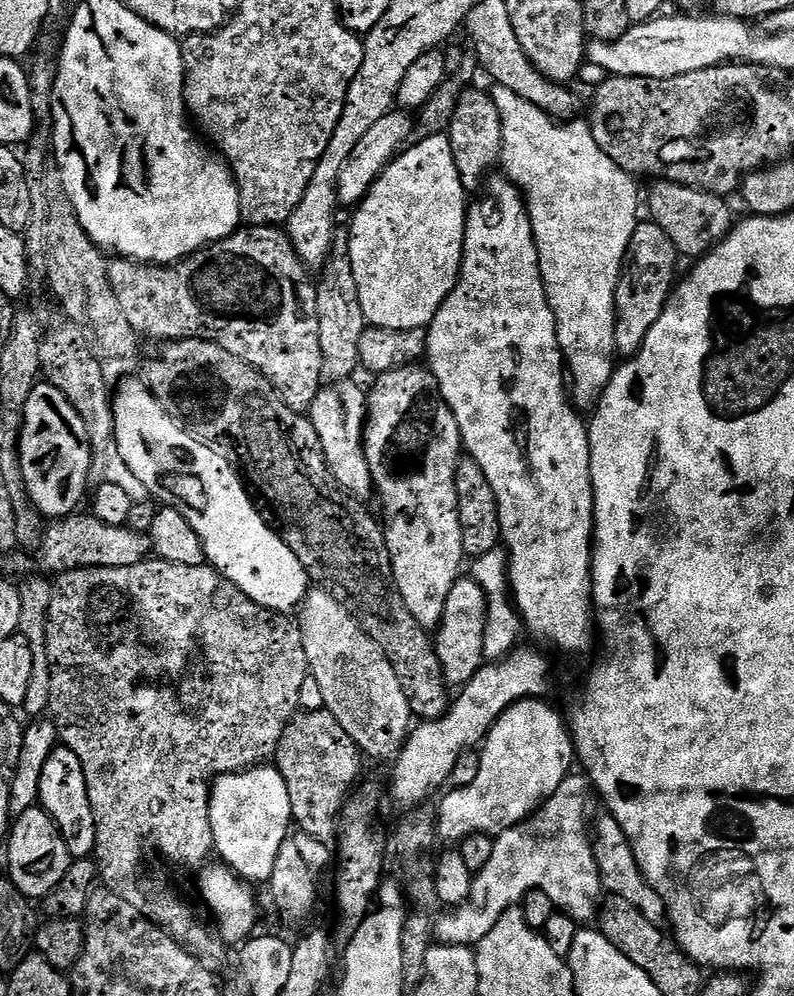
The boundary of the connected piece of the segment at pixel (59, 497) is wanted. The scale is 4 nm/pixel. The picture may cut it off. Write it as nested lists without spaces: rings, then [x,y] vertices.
[[[47,382],[37,383],[26,402],[22,415],[22,427],[19,429],[19,450],[22,477],[25,478],[26,490],[34,506],[45,518],[63,518],[73,515],[84,496],[84,488],[89,487],[88,475],[92,469],[92,447],[88,441],[86,422],[78,418],[78,410],[70,406],[66,394]]]

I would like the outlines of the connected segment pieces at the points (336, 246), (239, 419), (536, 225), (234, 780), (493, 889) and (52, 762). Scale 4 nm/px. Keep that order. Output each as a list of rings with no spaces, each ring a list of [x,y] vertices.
[[[344,234],[337,235],[336,241],[332,244],[332,255],[328,258],[328,263],[322,269],[322,275],[319,277],[316,293],[318,294],[318,334],[322,342],[322,366],[324,375],[329,381],[339,382],[355,377],[355,372],[360,368],[360,359],[358,358],[358,342],[362,338],[366,321],[362,302],[360,301],[361,281],[356,281],[356,272],[352,269],[352,260],[348,257],[348,240]]]
[[[169,340],[157,348],[160,349],[156,357],[146,364],[146,383],[156,401],[207,448],[213,448],[228,464],[242,469],[248,495],[265,524],[275,525],[309,577],[326,589],[364,627],[364,633],[378,642],[386,658],[390,658],[390,666],[394,666],[394,674],[398,674],[398,682],[402,682],[402,690],[406,690],[413,717],[421,721],[442,718],[448,712],[450,685],[444,680],[433,637],[429,629],[423,628],[414,614],[406,610],[406,602],[402,602],[381,521],[368,513],[364,505],[367,503],[348,495],[332,477],[311,419],[295,412],[257,368],[214,342]]]
[[[499,86],[493,87],[490,92],[494,98],[494,106],[498,106],[498,114],[502,114],[502,142],[504,150],[502,153],[502,168],[505,168],[507,179],[511,180],[520,189],[525,204],[528,205],[528,217],[532,222],[534,230],[534,242],[538,250],[538,262],[540,263],[540,273],[544,289],[548,295],[550,306],[554,310],[556,319],[556,329],[558,330],[558,342],[560,343],[560,353],[564,356],[564,363],[575,377],[575,389],[570,400],[581,413],[588,414],[601,403],[602,397],[608,391],[608,385],[613,383],[614,373],[618,367],[618,353],[614,342],[614,330],[616,329],[616,291],[620,281],[620,273],[624,270],[624,257],[628,255],[630,238],[634,234],[638,223],[636,215],[642,212],[642,188],[637,181],[626,170],[622,170],[606,154],[602,154],[602,146],[594,142],[589,125],[583,124],[583,119],[577,118],[571,122],[557,122],[548,116],[534,102],[526,102],[514,90],[506,90]]]
[[[257,766],[220,776],[210,789],[208,805],[215,855],[241,880],[263,885],[274,874],[274,858],[278,858],[282,842],[289,839],[288,827],[294,824],[282,774],[275,766]]]
[[[570,774],[562,782],[562,786],[558,786],[556,793],[531,818],[523,820],[513,828],[507,828],[495,837],[494,854],[490,854],[490,862],[486,862],[486,866],[482,866],[482,870],[475,873],[468,900],[464,904],[455,905],[437,918],[434,936],[440,944],[480,944],[482,938],[486,938],[486,934],[490,934],[490,930],[498,926],[498,918],[502,918],[508,908],[517,907],[530,890],[542,890],[553,900],[559,911],[572,916],[577,922],[597,919],[602,903],[602,885],[598,862],[592,849],[594,836],[590,831],[590,821],[594,816],[594,789],[587,775],[576,775]]]
[[[58,746],[46,758],[46,766],[42,766],[42,782],[40,783],[39,807],[50,814],[50,818],[60,828],[68,853],[73,858],[88,858],[96,850],[96,827],[94,814],[90,806],[90,794],[86,786],[86,774],[82,770],[82,762],[78,762],[78,754],[74,750]]]

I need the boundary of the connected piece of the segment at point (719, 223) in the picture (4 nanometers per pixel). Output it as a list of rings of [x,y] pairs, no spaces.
[[[652,180],[650,186],[652,189],[646,192],[646,212],[652,215],[649,216],[651,223],[662,226],[662,230],[670,234],[670,242],[674,242],[681,257],[699,258],[708,255],[732,231],[732,208],[725,197],[669,180]]]

